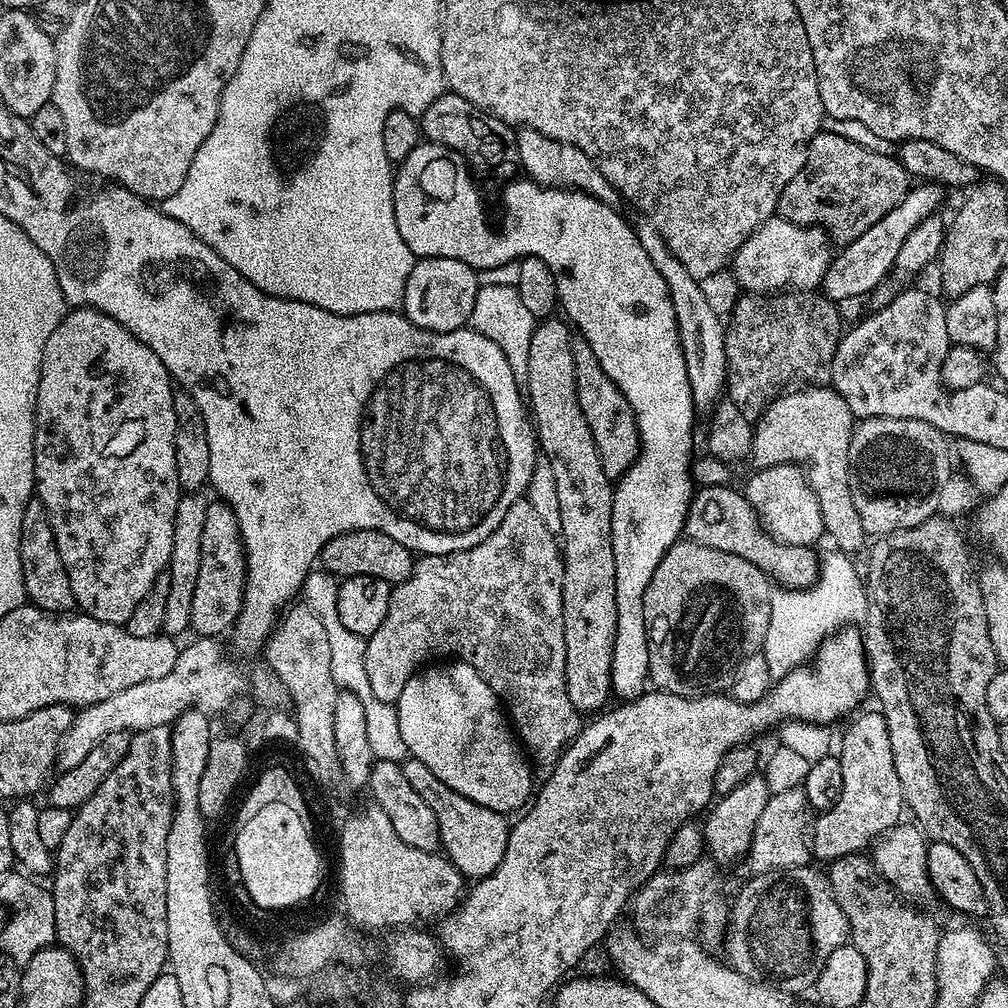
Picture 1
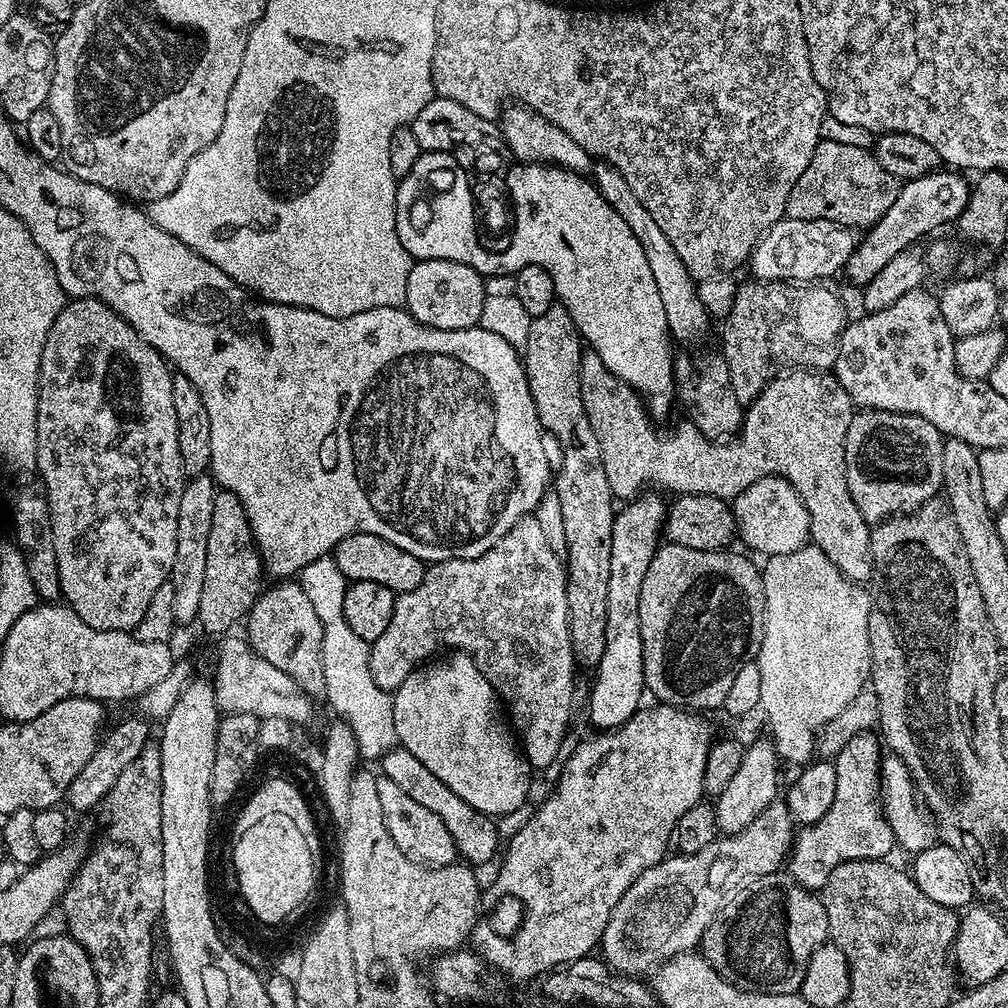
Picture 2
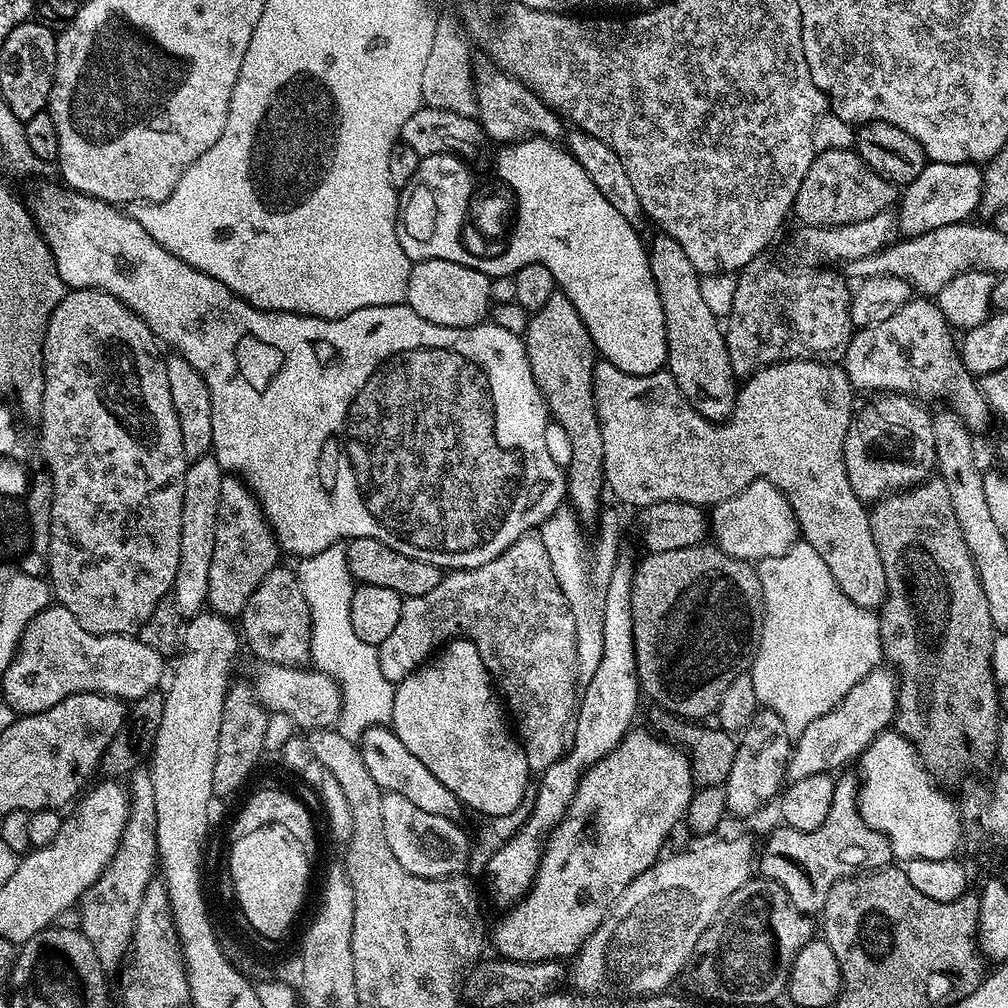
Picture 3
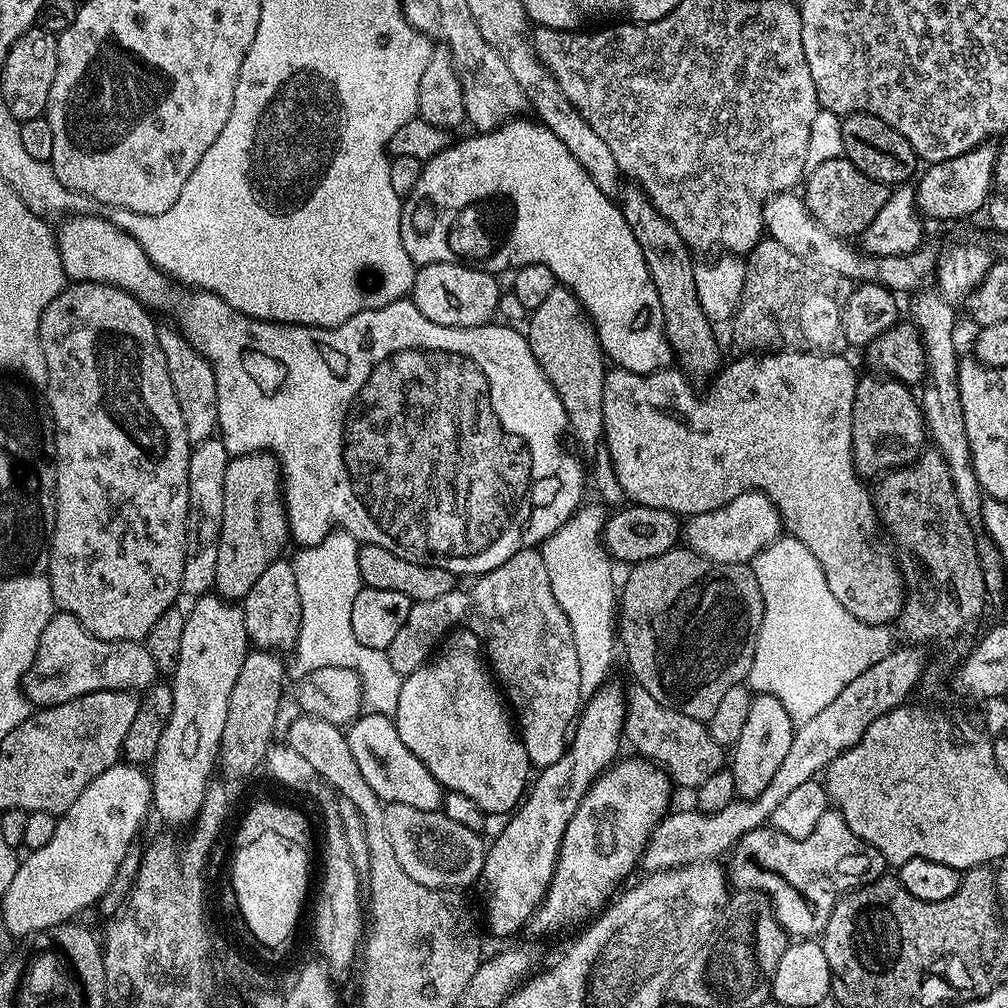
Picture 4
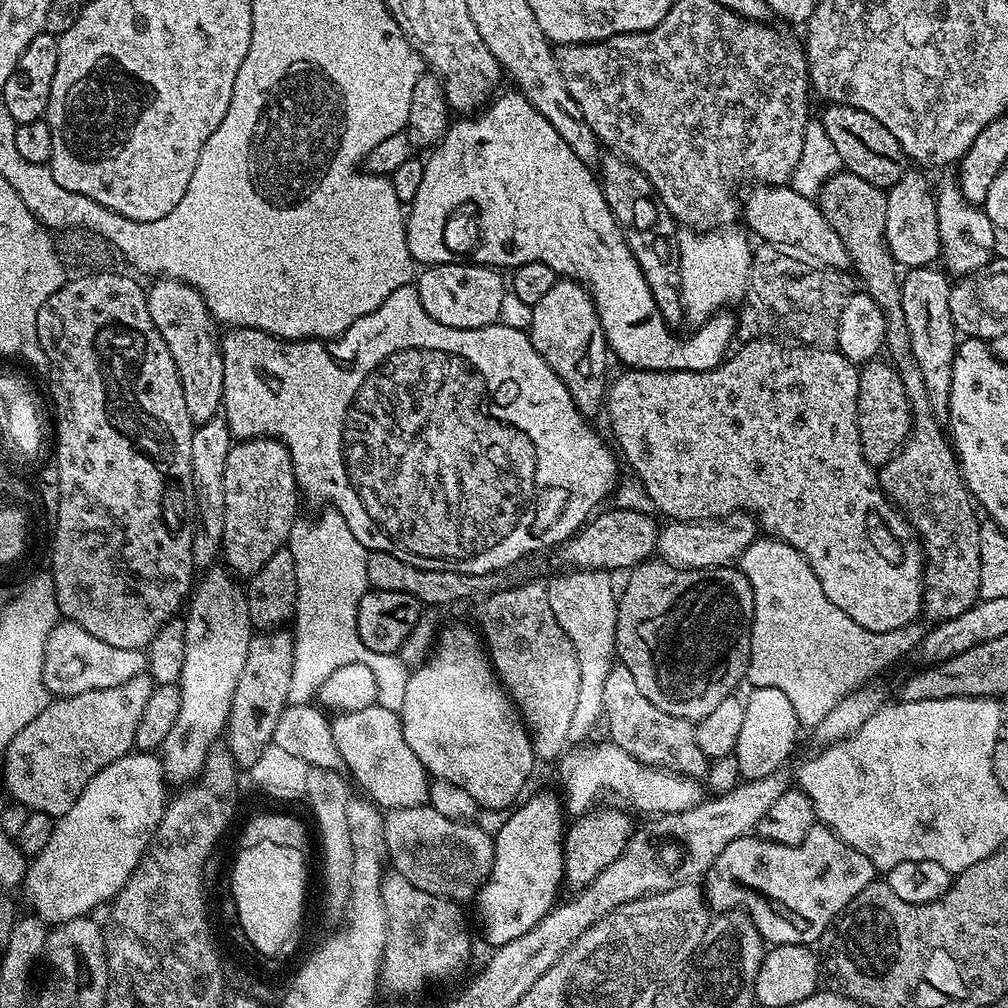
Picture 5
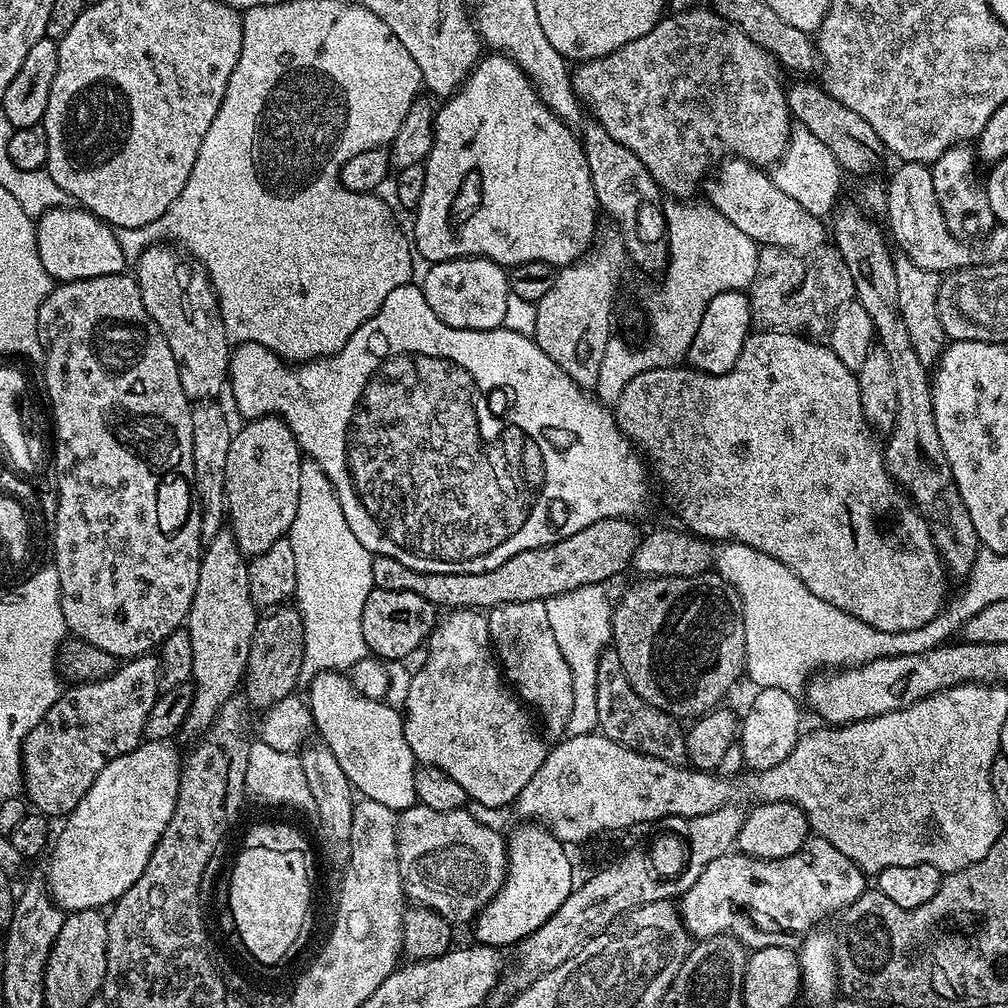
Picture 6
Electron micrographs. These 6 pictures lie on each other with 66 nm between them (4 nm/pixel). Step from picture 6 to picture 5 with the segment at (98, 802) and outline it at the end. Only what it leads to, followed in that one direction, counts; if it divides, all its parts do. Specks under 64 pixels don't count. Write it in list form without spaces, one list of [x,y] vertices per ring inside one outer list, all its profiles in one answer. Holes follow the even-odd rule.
[[[133,750],[128,755],[118,758],[118,762],[110,762],[110,766],[106,766],[106,770],[102,770],[98,774],[94,774],[94,778],[90,778],[86,790],[82,790],[82,794],[78,794],[78,802],[74,802],[74,806],[70,806],[70,810],[66,810],[66,814],[62,814],[56,820],[54,834],[50,834],[50,842],[46,842],[46,847],[37,856],[31,857],[28,872],[24,876],[22,893],[24,892],[29,906],[32,907],[29,909],[35,915],[39,916],[45,925],[55,926],[67,920],[78,918],[79,916],[89,915],[100,904],[109,903],[109,901],[124,889],[124,883],[130,878],[130,874],[134,874],[134,870],[138,866],[138,862],[142,858],[142,854],[146,850],[150,838],[158,826],[158,822],[162,822],[162,814],[164,813],[166,803],[164,788],[166,789],[166,781],[161,757],[150,752],[137,752]]]

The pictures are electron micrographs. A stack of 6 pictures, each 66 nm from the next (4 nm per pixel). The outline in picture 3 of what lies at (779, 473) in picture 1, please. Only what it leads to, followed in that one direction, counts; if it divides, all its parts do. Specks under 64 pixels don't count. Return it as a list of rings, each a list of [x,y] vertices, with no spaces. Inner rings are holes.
[[[755,480],[738,494],[726,498],[711,509],[710,536],[716,539],[713,540],[715,547],[721,548],[726,554],[739,560],[759,562],[771,556],[786,554],[786,550],[797,543],[800,528],[784,492],[768,480]]]

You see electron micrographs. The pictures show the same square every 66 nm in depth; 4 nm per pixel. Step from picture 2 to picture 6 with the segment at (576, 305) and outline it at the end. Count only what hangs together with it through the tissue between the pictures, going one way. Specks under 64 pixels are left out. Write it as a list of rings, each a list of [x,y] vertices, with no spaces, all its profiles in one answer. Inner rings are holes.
[[[488,55],[435,113],[432,148],[423,163],[426,190],[422,190],[422,202],[418,202],[414,210],[416,221],[412,224],[411,239],[415,251],[419,259],[421,256],[427,262],[483,256],[501,266],[515,266],[522,262],[550,262],[557,266],[573,264],[594,243],[592,227],[598,213],[581,137],[544,105],[528,81],[528,75],[509,56]],[[463,192],[468,196],[476,195],[476,205],[470,208],[471,231],[467,234],[462,234],[456,230],[456,224],[452,224],[452,214],[458,211],[456,199]]]

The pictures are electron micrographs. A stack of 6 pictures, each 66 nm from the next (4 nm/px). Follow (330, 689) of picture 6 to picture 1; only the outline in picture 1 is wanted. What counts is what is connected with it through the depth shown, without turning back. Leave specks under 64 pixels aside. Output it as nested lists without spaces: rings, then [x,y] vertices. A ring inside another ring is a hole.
[[[409,758],[403,761],[402,767],[406,774],[406,782],[410,782],[410,786],[418,790],[418,798],[422,798],[422,802],[426,802],[430,810],[434,810],[443,855],[451,860],[460,875],[465,878],[489,876],[506,854],[510,824],[509,821],[504,821],[507,820],[505,813],[476,804],[452,788],[447,788],[422,762]]]

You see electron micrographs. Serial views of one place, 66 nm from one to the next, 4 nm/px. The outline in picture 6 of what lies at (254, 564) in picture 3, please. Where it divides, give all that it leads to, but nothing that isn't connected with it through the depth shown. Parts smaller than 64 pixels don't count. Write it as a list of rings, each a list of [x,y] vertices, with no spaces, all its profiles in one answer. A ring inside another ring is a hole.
[[[260,416],[241,425],[233,431],[230,451],[226,453],[224,503],[238,550],[245,558],[251,558],[266,554],[274,542],[287,537],[298,514],[302,453],[296,435],[279,416]]]

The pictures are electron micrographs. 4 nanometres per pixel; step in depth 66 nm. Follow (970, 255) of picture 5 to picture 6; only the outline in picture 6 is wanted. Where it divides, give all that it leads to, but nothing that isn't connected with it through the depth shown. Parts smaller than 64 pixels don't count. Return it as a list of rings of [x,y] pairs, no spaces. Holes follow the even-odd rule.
[[[967,143],[956,144],[946,150],[938,159],[931,161],[930,169],[933,174],[934,191],[938,204],[945,219],[946,226],[961,237],[987,237],[998,222],[994,218],[994,210],[990,210],[990,198],[986,198],[985,181],[976,173],[978,161],[975,151]]]

